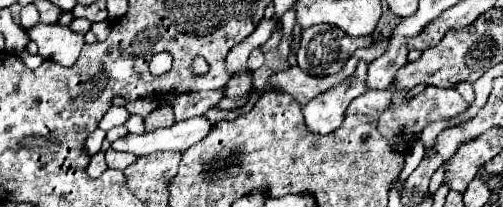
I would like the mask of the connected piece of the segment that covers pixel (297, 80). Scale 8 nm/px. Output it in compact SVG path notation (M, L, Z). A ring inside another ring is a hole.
M388 42L379 44L378 46L372 46L368 50L360 50L360 54L354 54L350 60L348 60L348 66L344 66L344 70L340 70L340 74L334 74L334 76L328 76L328 78L312 78L310 74L304 74L298 66L292 66L288 70L282 70L282 72L276 72L270 76L270 88L276 90L276 92L286 92L290 94L300 106L304 106L304 102L312 100L316 94L336 86L340 80L348 78L358 60L366 60L366 62L372 62L381 56L388 47Z

